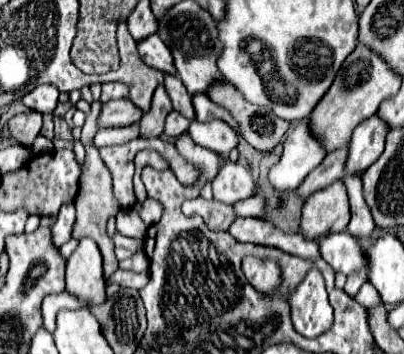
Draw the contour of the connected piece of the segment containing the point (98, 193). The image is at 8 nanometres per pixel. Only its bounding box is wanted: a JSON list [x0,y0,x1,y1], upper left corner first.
[73,101,119,277]

